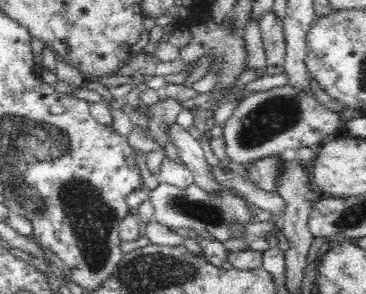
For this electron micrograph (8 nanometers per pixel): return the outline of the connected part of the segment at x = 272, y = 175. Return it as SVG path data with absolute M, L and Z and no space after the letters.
M284 154L271 155L268 158L259 158L255 162L249 162L247 179L266 193L276 193L285 156Z

